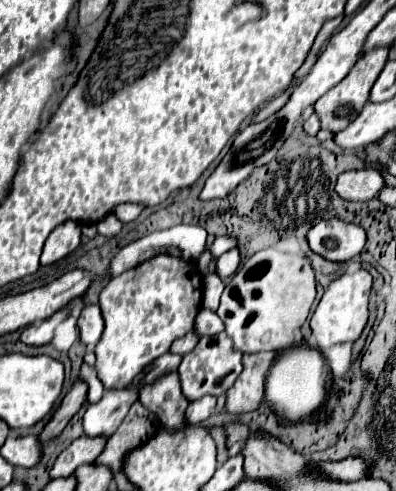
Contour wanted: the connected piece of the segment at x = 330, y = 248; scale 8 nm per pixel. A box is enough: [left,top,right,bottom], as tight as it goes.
[306,218,366,262]

